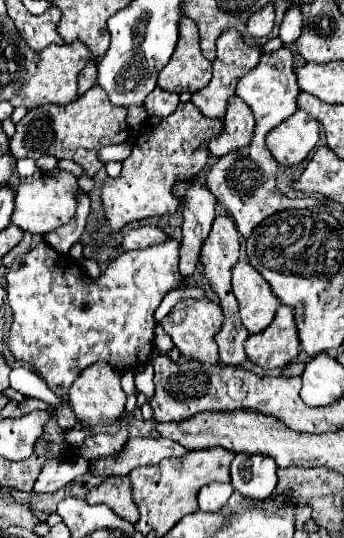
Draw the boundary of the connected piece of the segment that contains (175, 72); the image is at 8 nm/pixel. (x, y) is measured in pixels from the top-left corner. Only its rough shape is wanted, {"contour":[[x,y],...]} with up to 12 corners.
{"contour":[[182,16],[176,52],[158,86],[196,92],[212,64],[198,48],[198,28]]}

